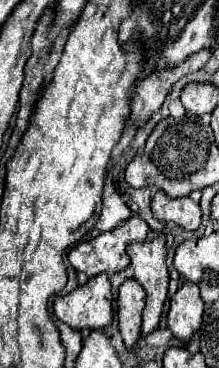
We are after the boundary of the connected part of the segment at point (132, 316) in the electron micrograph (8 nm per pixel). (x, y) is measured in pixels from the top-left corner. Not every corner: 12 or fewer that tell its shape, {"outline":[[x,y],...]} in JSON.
{"outline":[[135,279],[119,287],[117,321],[127,349],[137,345],[145,291]]}

